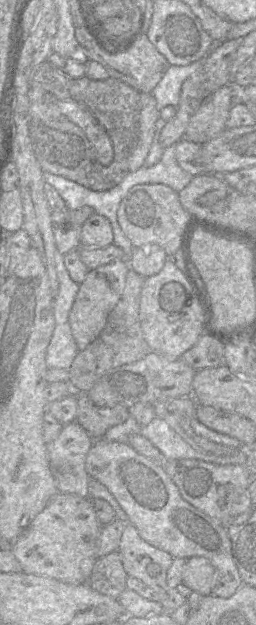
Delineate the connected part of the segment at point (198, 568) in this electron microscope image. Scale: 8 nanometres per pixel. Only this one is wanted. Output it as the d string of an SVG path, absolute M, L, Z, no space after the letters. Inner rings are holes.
M205 557L188 558L184 566L182 583L191 591L207 596L212 593L215 583L215 568Z

